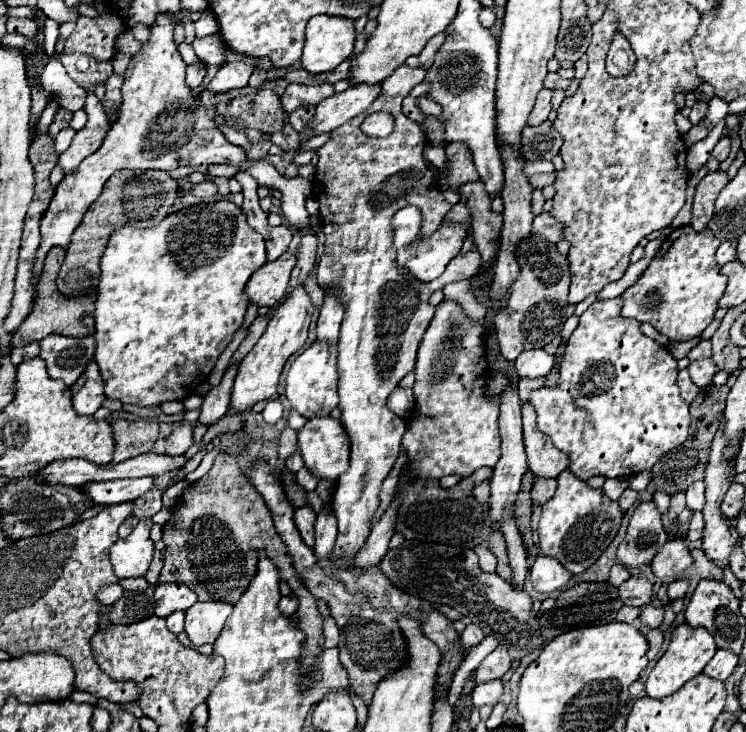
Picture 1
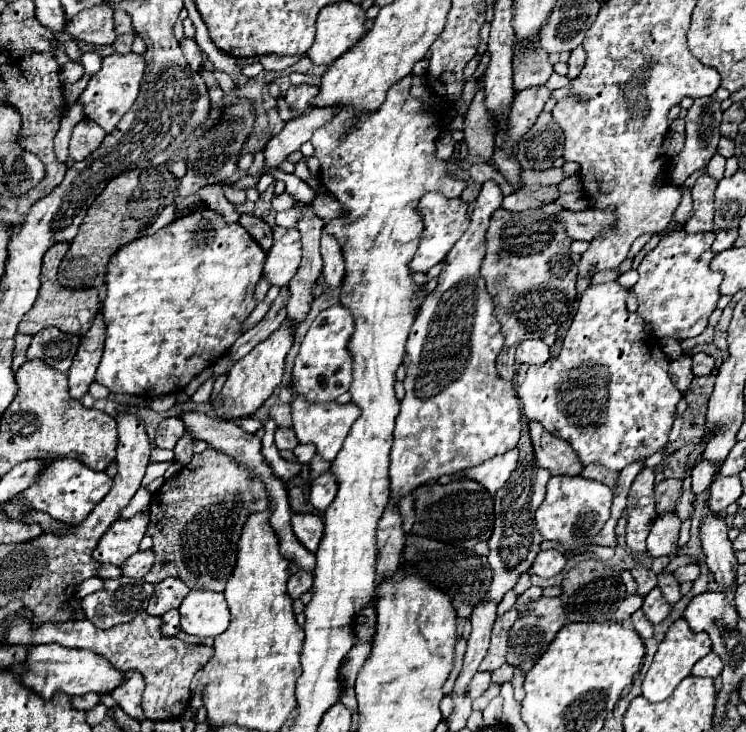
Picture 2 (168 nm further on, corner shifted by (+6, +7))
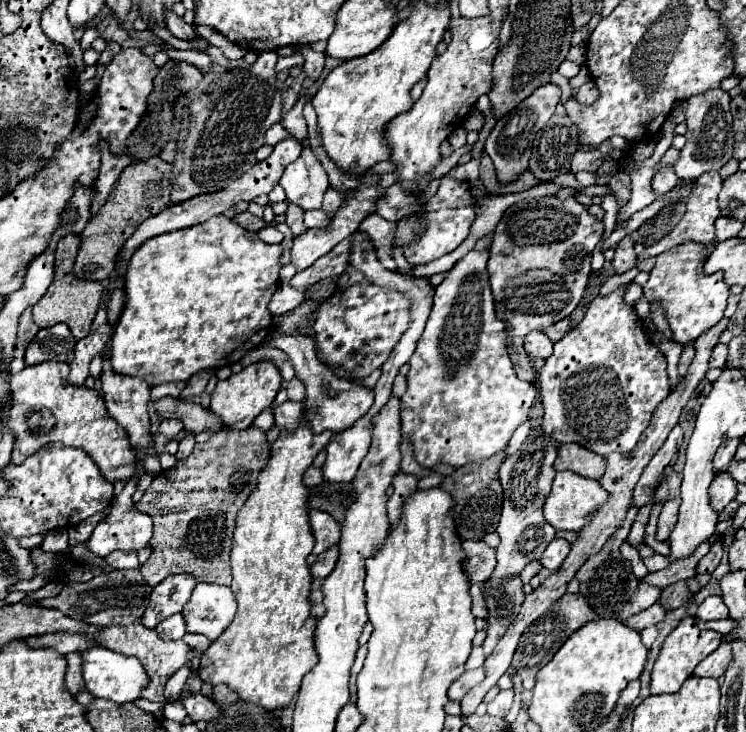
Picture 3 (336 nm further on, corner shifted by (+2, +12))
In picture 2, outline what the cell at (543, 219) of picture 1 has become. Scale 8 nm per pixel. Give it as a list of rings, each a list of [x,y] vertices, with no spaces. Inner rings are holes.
[[[587,209],[587,211],[561,211],[555,213],[553,217],[557,217],[557,221],[561,221],[565,225],[565,231],[569,233],[571,239],[583,239],[583,241],[591,241],[597,233],[601,233],[607,225],[613,225],[613,213],[607,211],[595,211],[595,209]]]

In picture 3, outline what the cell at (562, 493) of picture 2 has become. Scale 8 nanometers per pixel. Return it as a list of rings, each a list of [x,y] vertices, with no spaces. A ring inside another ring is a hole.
[[[557,472],[555,480],[553,480],[553,488],[551,494],[545,500],[543,506],[543,514],[545,520],[557,528],[557,530],[579,530],[585,524],[589,524],[589,520],[593,518],[593,514],[597,512],[597,508],[601,504],[605,504],[607,500],[607,492],[601,488],[601,484],[597,480],[589,480],[589,478],[581,478],[575,472]]]

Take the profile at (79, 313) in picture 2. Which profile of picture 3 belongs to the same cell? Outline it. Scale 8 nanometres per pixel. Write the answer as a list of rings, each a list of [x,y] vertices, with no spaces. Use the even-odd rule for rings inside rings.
[[[69,234],[59,240],[57,250],[55,250],[55,282],[47,290],[47,294],[33,306],[35,324],[39,324],[41,328],[51,328],[53,324],[65,322],[77,340],[85,338],[89,334],[93,318],[95,318],[99,302],[101,302],[101,294],[103,294],[103,286],[99,282],[77,280],[73,276],[73,260],[77,256],[79,242],[81,242],[81,238],[77,234]]]

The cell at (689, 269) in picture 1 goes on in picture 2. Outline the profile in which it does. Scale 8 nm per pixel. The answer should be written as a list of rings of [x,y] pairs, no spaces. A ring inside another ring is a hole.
[[[677,229],[661,237],[659,245],[649,251],[639,265],[639,281],[631,289],[637,297],[637,313],[647,325],[651,325],[655,337],[673,337],[687,339],[705,331],[707,319],[717,307],[721,273],[709,269],[713,259],[711,243],[715,233],[685,233]]]

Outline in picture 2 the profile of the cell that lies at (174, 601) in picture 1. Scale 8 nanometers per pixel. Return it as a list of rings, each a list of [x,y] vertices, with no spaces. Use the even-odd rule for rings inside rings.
[[[165,579],[161,583],[155,585],[155,591],[151,595],[151,601],[149,601],[149,615],[165,615],[167,611],[171,609],[177,609],[181,605],[181,601],[187,597],[189,593],[189,587],[181,581],[181,579]]]

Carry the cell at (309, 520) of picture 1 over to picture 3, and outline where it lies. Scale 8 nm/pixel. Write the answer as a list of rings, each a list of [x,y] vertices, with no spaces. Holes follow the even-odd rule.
[[[311,510],[309,518],[311,518],[313,534],[315,534],[313,554],[317,556],[337,544],[337,540],[341,538],[341,526],[333,516],[329,516],[327,512],[321,512],[321,510]]]

